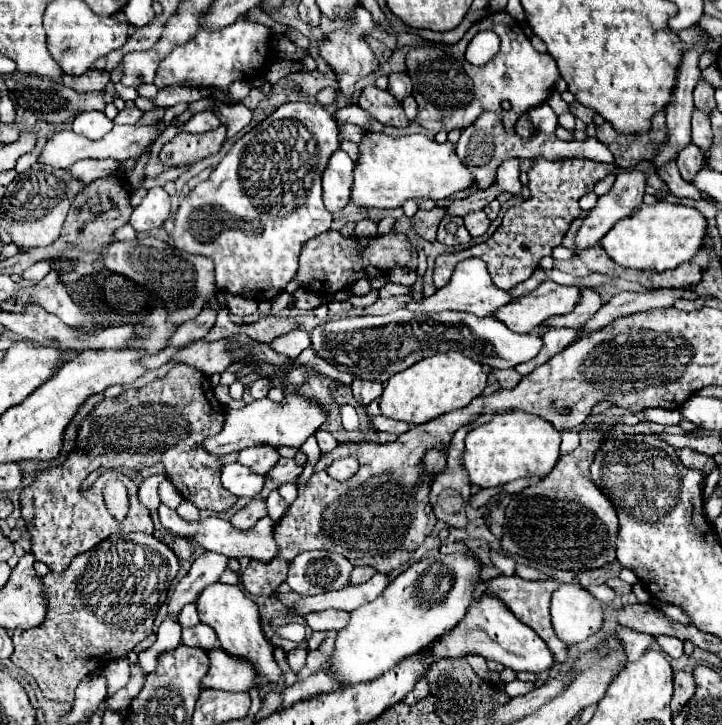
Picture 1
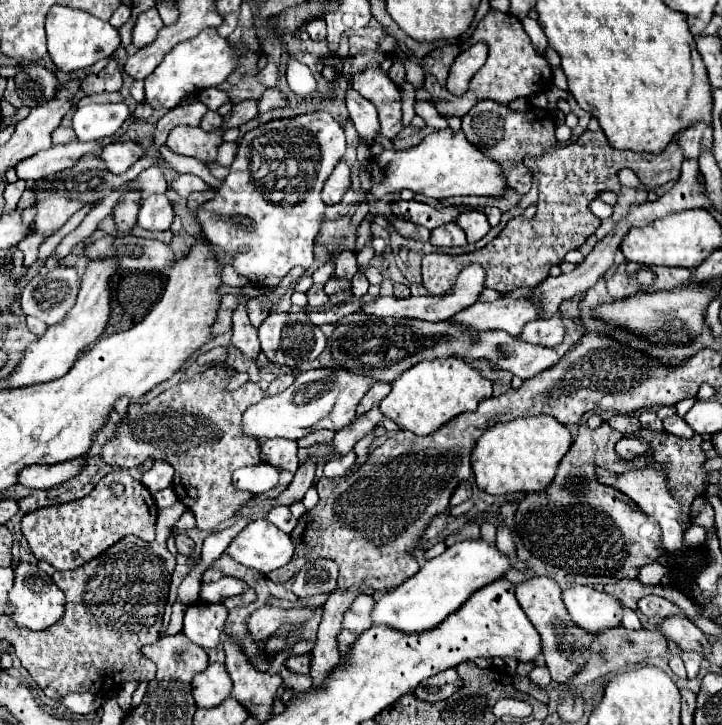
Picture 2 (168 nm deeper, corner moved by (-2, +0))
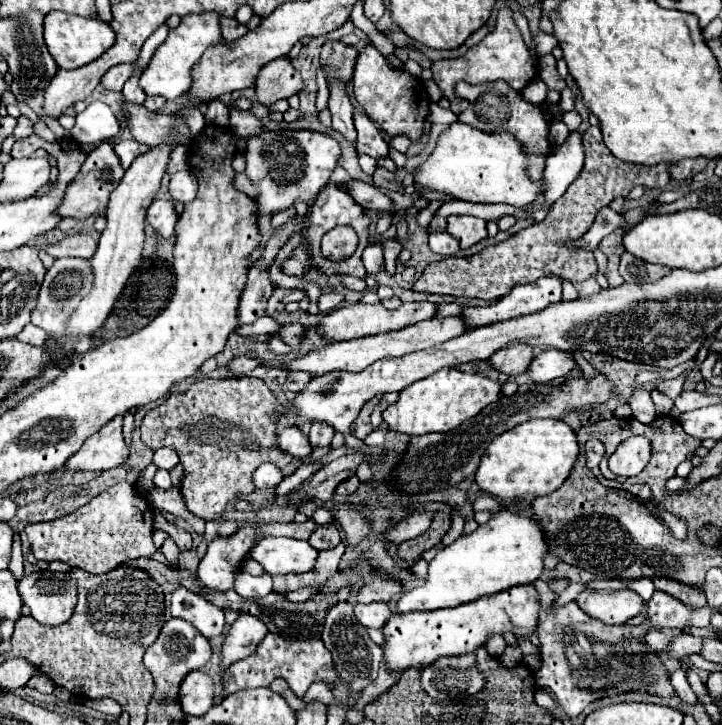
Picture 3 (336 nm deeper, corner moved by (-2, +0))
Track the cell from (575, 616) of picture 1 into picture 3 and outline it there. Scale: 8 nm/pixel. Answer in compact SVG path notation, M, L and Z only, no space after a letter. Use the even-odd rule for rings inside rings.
M585 589L577 597L577 605L601 619L607 625L623 625L627 619L637 617L643 611L643 599L631 589L621 591L593 591Z

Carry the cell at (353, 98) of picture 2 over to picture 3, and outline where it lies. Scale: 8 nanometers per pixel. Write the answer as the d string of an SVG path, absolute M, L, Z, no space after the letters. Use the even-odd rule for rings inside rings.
M355 113L355 129L357 129L357 153L359 155L365 153L375 159L387 157L389 145L383 141L379 129L373 125L373 121L367 115Z

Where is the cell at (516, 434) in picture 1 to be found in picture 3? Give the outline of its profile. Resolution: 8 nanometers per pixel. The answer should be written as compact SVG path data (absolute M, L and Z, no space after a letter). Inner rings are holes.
M533 419L497 435L481 457L475 483L489 495L513 499L521 495L549 495L561 487L577 463L575 431L561 419Z

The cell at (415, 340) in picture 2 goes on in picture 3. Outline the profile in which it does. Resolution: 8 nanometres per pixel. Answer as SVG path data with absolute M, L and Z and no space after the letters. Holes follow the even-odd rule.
M547 349L529 363L527 373L535 383L547 383L557 377L569 375L575 369L575 365L577 363L571 353L565 353L559 349Z

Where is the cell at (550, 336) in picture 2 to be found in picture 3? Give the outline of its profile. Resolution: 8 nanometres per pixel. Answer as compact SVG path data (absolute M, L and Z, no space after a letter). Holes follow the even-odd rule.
M517 345L517 347L505 347L497 353L493 353L487 359L487 363L493 369L497 369L509 377L515 377L515 375L521 375L527 371L531 359L533 359L533 351L525 345Z

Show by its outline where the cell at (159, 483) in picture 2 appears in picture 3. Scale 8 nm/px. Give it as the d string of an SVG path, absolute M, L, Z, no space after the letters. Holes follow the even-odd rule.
M157 449L155 457L153 457L153 463L159 469L173 469L179 463L179 457L177 457L177 453L173 449Z

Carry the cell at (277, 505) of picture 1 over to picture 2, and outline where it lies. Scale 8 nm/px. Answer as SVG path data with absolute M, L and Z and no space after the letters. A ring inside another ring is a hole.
M269 439L261 445L261 461L277 467L279 471L297 471L297 443L289 439Z

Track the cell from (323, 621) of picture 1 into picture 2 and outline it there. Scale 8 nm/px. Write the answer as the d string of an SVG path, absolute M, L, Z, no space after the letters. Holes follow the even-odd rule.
M359 595L353 603L351 603L351 607L345 611L345 615L343 615L343 623L341 623L341 627L343 629L349 629L349 631L353 631L353 633L361 633L361 631L365 631L365 629L369 629L371 627L371 623L369 623L369 613L371 613L371 609L373 609L373 597L367 597L367 595Z

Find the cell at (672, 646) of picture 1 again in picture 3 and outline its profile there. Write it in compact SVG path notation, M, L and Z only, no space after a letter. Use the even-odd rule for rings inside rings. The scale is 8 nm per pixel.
M677 669L671 675L671 681L673 681L673 687L677 689L677 693L679 693L679 697L681 697L683 703L687 703L687 705L695 705L697 703L697 695L693 693L693 689L691 689L691 685L689 685L683 669Z

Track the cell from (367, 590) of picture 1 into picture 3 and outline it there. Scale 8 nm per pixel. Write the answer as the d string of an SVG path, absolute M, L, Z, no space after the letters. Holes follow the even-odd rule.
M241 613L223 639L221 669L227 669L235 661L251 657L257 645L261 643L261 639L265 637L265 633L267 633L267 627L259 619L251 617L249 613Z

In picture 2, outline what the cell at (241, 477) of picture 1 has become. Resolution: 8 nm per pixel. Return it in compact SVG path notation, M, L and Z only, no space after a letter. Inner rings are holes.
M265 463L241 467L233 473L233 485L241 491L249 491L253 495L267 493L277 485L279 471L275 467L269 467Z

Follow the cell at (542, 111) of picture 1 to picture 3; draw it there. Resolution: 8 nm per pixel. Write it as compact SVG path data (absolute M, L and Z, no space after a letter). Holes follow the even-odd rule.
M535 77L531 83L527 83L525 85L525 89L521 91L523 93L523 97L527 99L527 101L531 101L533 105L541 105L541 103L545 103L545 97L547 97L547 85L543 83L543 79L541 77Z

